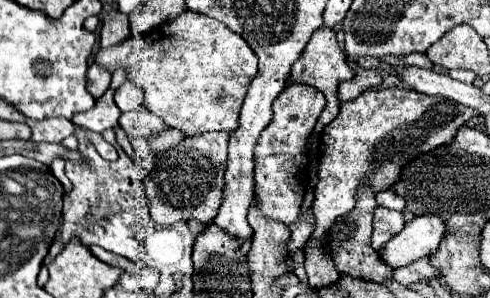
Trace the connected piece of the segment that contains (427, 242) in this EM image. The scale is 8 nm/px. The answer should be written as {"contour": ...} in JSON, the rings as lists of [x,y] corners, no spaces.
{"contour":[[[423,215],[405,225],[405,229],[379,249],[379,259],[389,267],[405,267],[413,261],[427,257],[443,239],[443,219]]]}

